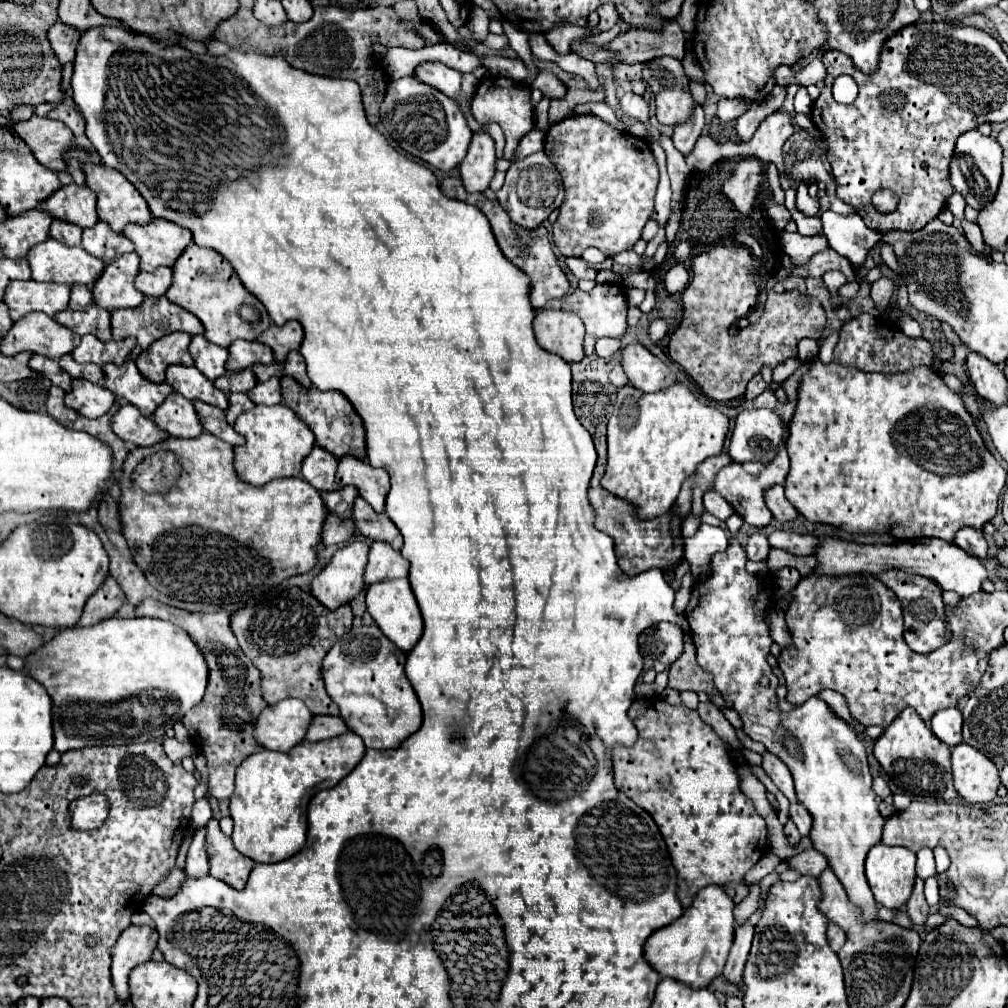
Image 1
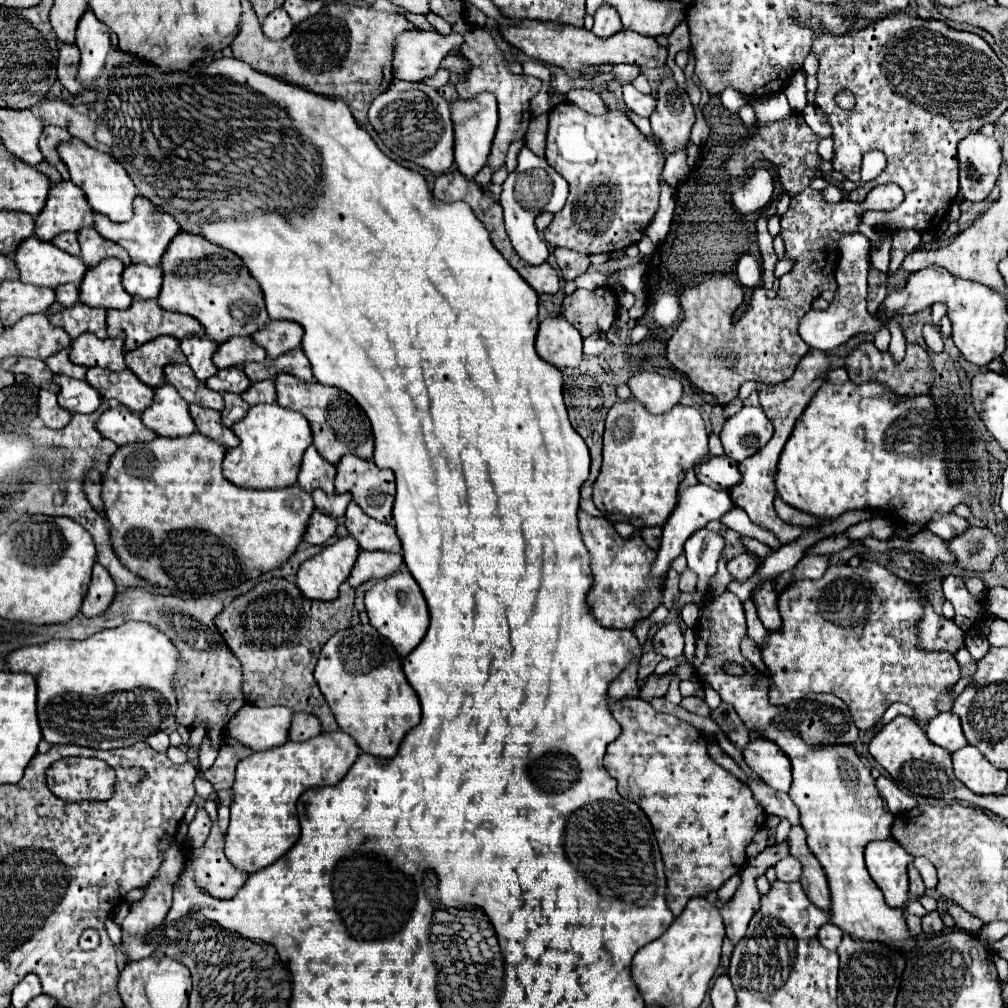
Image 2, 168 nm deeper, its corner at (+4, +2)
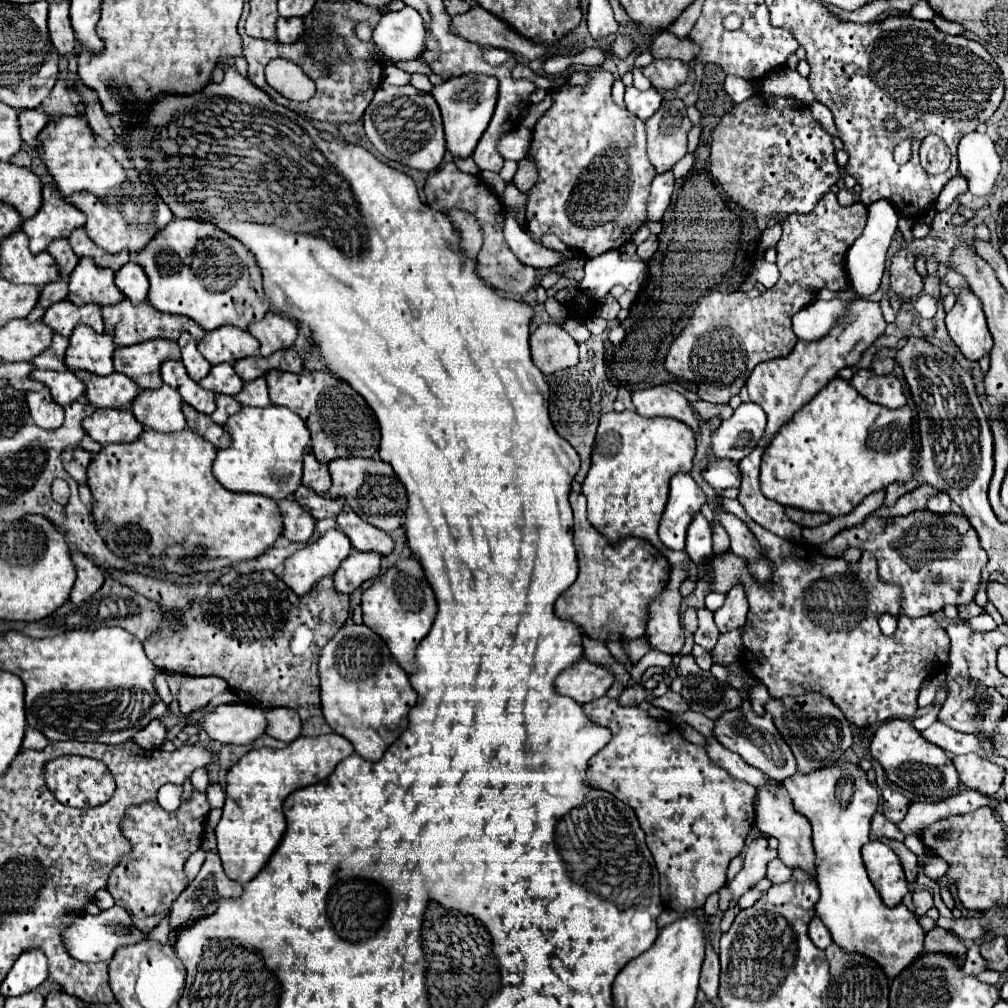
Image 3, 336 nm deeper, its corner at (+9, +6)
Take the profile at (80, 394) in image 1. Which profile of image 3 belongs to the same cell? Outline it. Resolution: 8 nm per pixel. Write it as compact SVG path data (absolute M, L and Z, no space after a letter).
M34 370L32 378L38 382L44 382L50 392L54 402L58 402L60 406L66 406L70 402L76 402L78 398L84 396L86 386L80 378L76 378L70 370L66 372L54 372L54 370Z

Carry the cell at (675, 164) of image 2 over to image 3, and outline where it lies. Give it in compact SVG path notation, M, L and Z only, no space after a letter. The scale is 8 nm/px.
M672 170L654 176L654 180L652 180L652 194L648 198L648 220L662 220L662 214L664 214L664 210L670 204L672 188L674 188L674 174L672 174Z

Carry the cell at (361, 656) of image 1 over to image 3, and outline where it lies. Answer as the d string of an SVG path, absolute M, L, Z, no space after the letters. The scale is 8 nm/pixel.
M344 624L334 638L320 650L318 656L318 678L320 678L320 700L322 712L330 728L348 738L364 760L378 762L386 748L400 736L400 732L408 724L408 712L416 704L418 696L408 682L408 674L400 668L400 664L392 658L386 642L372 632L366 624Z

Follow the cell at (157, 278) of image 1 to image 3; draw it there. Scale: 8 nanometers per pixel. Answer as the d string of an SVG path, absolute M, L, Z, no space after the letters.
M128 262L116 272L116 286L120 292L132 300L132 304L140 304L148 296L148 276L138 262Z

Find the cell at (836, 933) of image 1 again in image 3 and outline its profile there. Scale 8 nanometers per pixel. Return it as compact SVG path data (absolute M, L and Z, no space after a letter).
M814 916L814 918L812 918L808 934L810 934L812 942L814 942L818 948L822 948L822 950L824 950L824 948L826 948L826 946L832 942L832 936L830 936L828 928L822 924L822 920L820 920L818 916Z

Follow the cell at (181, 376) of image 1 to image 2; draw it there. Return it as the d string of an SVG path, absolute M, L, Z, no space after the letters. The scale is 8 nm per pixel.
M169 364L165 368L165 378L171 386L177 388L181 398L185 398L189 404L199 404L203 408L211 408L221 412L225 402L223 396L215 390L209 390L205 382L197 380L191 366L187 364Z

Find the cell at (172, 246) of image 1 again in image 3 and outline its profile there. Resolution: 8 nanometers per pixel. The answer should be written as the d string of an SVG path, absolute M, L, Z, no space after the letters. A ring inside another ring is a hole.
M126 180L124 182L124 190L126 190L126 196L124 196L124 204L122 202L114 202L114 204L102 204L100 200L93 194L74 194L70 198L66 198L68 202L72 202L76 208L80 208L84 214L86 214L86 232L88 236L98 244L102 246L106 252L110 254L118 254L122 250L128 250L132 254L138 254L162 228L168 226L168 222L174 218L170 208L162 202L160 196L152 194L152 196L134 196L130 198L128 196L128 182L132 180ZM126 202L140 202L140 208L136 208L136 220L132 220L128 214L126 214Z

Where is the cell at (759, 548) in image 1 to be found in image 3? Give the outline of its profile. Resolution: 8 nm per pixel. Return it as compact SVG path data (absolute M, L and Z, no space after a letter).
M734 584L726 594L726 602L720 610L714 612L714 620L720 632L730 632L742 628L748 616L748 600L742 584Z

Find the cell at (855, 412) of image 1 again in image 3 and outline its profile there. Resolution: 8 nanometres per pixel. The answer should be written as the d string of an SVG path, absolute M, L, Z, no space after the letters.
M836 376L806 406L802 406L802 410L798 410L794 418L786 426L782 426L782 430L772 438L768 450L764 450L762 456L760 488L766 494L766 498L782 506L842 516L848 514L854 506L858 506L872 492L884 490L894 482L908 484L912 478L914 478L914 420L910 406L906 404L898 410L876 406L876 410L872 410L870 402L860 392L856 392L854 386Z

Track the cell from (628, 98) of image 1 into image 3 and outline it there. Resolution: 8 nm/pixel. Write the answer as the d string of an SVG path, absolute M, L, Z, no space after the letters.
M628 86L626 88L626 108L638 116L640 120L648 120L658 108L660 108L660 102L662 102L662 96L658 94L656 88L650 88L646 92L642 90L636 90L634 86Z

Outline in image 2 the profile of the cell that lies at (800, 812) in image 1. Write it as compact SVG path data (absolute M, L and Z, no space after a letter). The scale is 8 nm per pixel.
M747 776L747 786L753 790L755 802L759 806L763 806L763 810L767 814L775 814L779 818L787 818L791 824L799 824L799 810L793 804L793 800L789 800L789 794L785 792L775 792L771 790L767 784L763 782L755 782L753 778Z

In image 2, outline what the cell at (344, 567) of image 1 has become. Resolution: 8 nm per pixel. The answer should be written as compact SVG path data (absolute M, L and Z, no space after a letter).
M339 538L319 554L305 560L297 570L297 586L309 600L335 600L339 584L351 574L359 544L351 538Z

